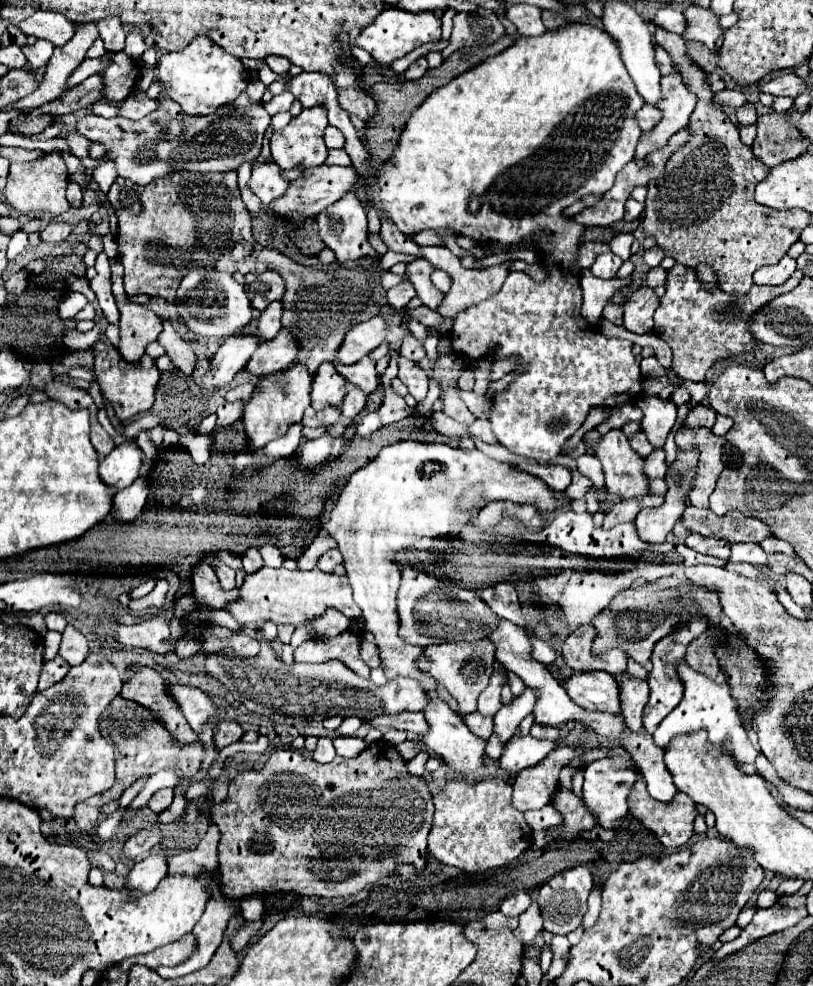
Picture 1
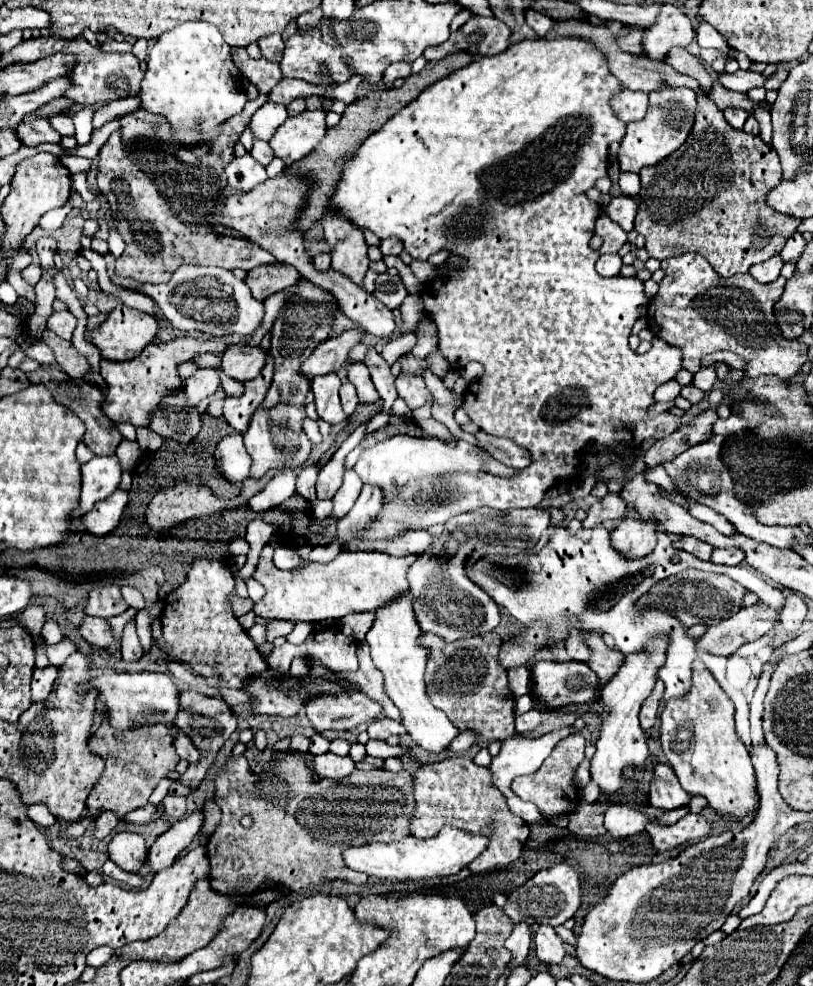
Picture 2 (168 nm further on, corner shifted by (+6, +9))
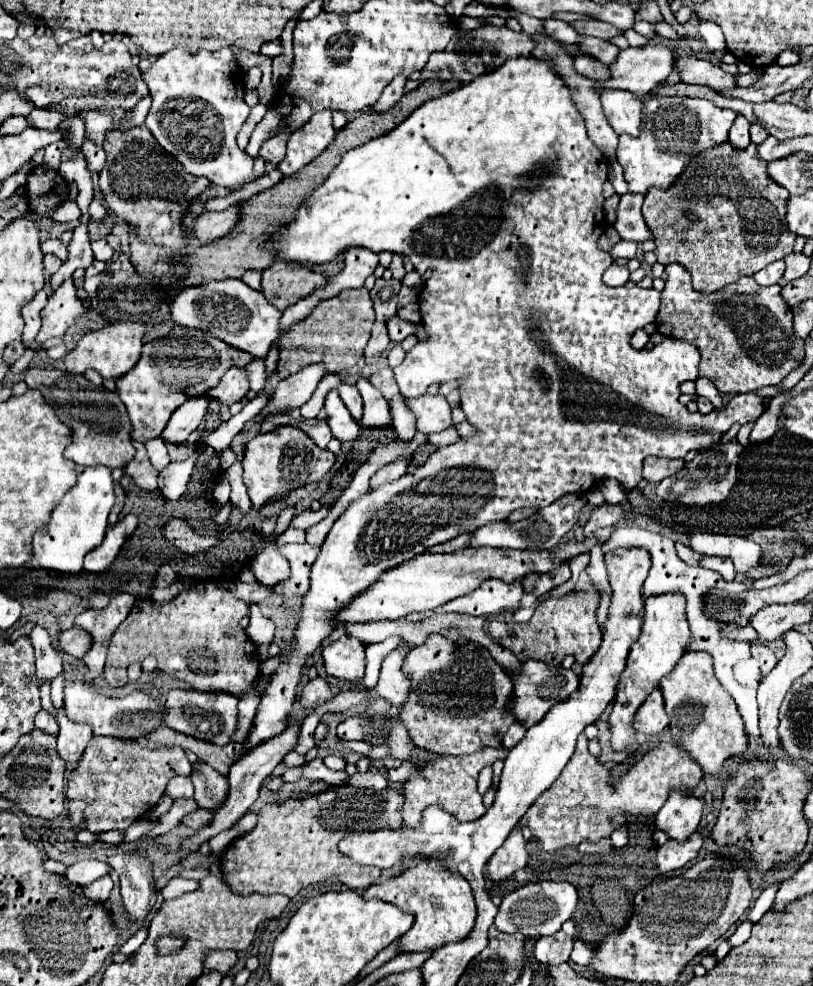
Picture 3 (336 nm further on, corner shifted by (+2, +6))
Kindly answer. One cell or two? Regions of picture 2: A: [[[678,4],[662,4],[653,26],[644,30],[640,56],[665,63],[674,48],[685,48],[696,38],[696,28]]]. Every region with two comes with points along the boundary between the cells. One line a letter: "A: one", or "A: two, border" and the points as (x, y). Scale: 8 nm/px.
A: one

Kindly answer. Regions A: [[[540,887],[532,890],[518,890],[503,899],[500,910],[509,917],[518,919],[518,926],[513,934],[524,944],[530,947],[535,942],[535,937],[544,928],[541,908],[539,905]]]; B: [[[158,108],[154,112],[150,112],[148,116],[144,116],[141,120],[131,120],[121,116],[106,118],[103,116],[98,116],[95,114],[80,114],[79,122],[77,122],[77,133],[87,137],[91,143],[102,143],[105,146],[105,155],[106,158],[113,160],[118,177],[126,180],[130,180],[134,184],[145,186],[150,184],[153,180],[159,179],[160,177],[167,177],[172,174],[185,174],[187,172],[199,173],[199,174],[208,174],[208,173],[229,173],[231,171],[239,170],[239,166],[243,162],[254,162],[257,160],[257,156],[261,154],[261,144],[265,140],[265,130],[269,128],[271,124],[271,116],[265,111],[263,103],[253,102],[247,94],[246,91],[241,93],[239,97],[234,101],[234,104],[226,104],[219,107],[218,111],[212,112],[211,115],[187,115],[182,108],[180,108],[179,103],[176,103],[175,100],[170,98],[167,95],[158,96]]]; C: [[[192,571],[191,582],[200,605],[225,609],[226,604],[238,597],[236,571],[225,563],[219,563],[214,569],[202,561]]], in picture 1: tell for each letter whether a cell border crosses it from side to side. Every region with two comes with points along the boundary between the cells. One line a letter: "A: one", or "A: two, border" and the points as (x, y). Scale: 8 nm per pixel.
A: two, border (528, 891), (529, 905), (517, 918)
B: one
C: two, border (215, 569), (216, 578), (221, 587), (226, 590), (235, 588)

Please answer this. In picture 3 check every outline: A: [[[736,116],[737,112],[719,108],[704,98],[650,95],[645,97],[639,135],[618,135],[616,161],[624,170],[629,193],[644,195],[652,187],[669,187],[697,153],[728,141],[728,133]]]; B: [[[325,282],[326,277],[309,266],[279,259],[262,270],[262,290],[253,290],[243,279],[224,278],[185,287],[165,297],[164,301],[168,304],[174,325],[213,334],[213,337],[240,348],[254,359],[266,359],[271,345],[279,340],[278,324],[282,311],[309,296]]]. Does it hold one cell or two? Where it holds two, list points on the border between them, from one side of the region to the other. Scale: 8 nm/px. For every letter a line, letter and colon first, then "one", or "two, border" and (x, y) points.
A: one
B: two, border (260, 290), (264, 297), (281, 311)

